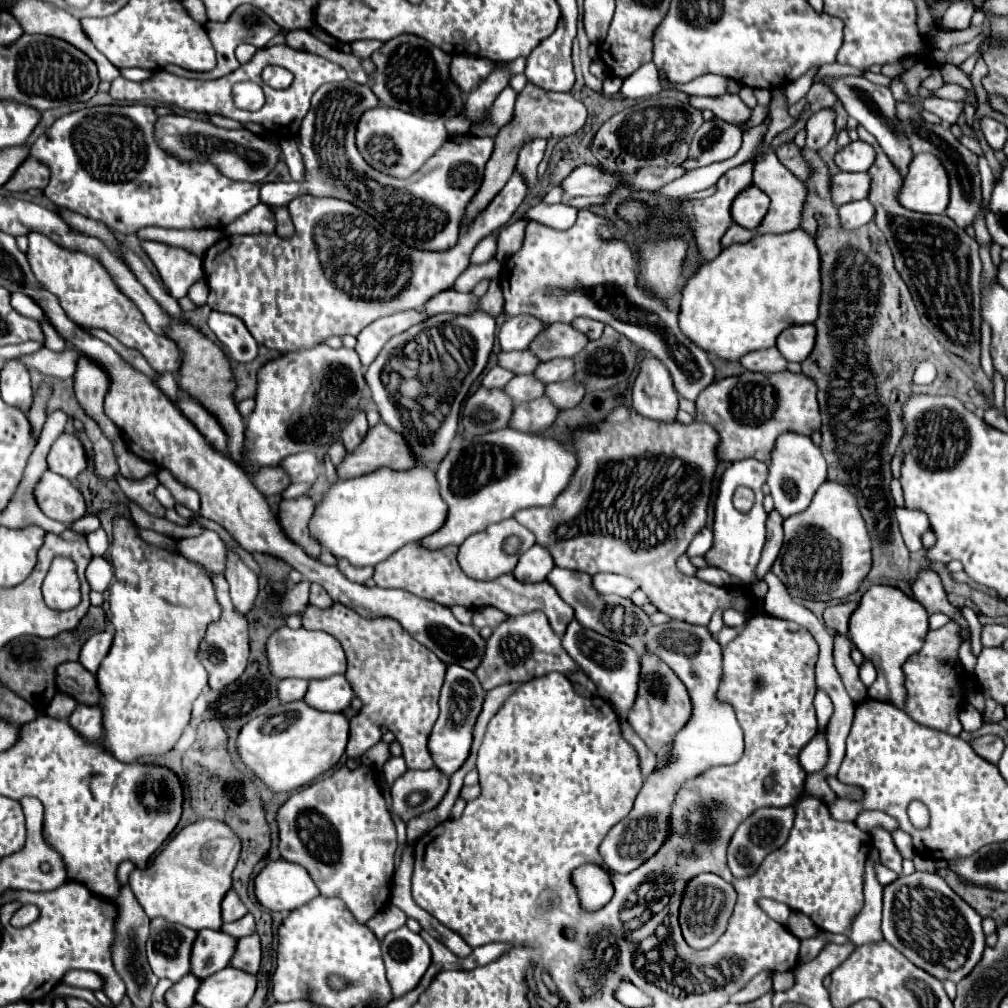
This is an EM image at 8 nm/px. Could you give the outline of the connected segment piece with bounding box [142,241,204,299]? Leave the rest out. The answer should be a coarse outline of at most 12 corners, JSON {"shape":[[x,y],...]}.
{"shape":[[142,241],[174,299],[204,277],[202,259],[186,249]]}

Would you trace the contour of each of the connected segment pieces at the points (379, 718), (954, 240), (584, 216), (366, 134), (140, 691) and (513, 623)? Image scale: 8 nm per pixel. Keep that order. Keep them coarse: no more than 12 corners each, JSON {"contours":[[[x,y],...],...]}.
{"contours":[[[308,605],[304,629],[346,653],[360,713],[348,757],[388,725],[430,769],[446,665],[394,619]],[[876,137],[874,223],[922,323],[978,365],[978,241],[900,207]],[[580,209],[530,221],[500,277],[504,315],[590,317],[668,367],[696,401],[714,381],[678,313],[636,285],[628,243]],[[394,107],[358,121],[374,169],[404,179],[448,139],[444,121]],[[114,519],[102,747],[168,753],[208,675],[210,577]],[[542,611],[508,617],[486,643],[484,691],[576,663]]]}

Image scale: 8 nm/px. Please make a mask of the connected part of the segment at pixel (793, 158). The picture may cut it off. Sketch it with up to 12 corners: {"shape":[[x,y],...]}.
{"shape":[[794,143],[778,147],[780,163],[800,181],[810,173]]}

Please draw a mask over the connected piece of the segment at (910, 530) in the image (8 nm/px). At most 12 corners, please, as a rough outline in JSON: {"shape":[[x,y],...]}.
{"shape":[[894,507],[908,551],[922,549],[930,529],[922,511]]}

